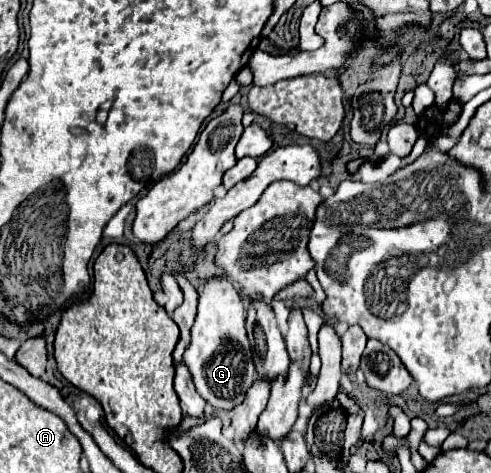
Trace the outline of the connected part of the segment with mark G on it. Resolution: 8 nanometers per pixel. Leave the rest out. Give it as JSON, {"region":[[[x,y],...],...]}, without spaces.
{"region":[[[209,278],[197,284],[199,308],[191,328],[191,344],[183,362],[191,370],[193,384],[215,410],[233,410],[243,402],[251,382],[255,382],[255,366],[251,362],[251,346],[245,332],[245,304],[227,278]]]}

